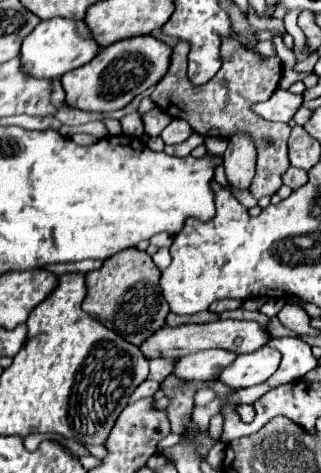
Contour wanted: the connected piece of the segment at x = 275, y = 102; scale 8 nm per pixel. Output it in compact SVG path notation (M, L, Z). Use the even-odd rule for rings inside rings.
M277 89L277 93L273 93L273 97L269 97L269 101L253 103L251 109L253 109L253 113L257 113L259 117L263 117L267 121L287 123L301 103L303 103L301 95L293 95L289 91Z

